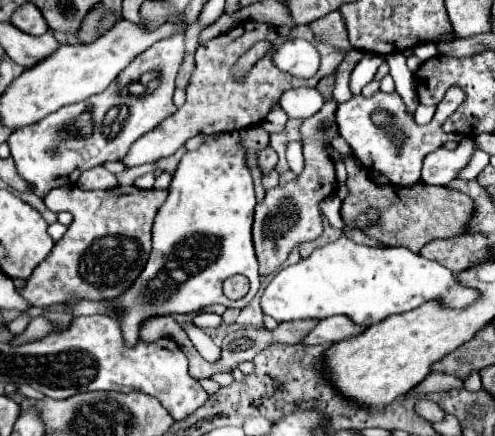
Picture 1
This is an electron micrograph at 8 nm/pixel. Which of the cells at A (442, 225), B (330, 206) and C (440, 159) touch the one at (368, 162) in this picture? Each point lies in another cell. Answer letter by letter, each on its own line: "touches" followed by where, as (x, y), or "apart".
A: touches (361, 163)
B: apart
C: touches (423, 160)

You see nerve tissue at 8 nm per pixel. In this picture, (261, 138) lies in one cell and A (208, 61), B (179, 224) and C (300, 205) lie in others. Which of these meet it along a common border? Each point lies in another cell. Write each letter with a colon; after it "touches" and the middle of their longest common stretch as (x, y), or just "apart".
A: touches (250, 126)
B: touches (248, 166)
C: touches (263, 198)

